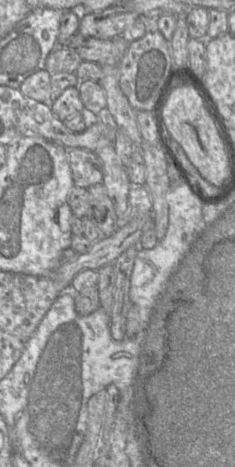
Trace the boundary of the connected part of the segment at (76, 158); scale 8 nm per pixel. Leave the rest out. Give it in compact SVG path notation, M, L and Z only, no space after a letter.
M83 148L67 150L74 186L87 188L102 184L103 167L93 151Z

